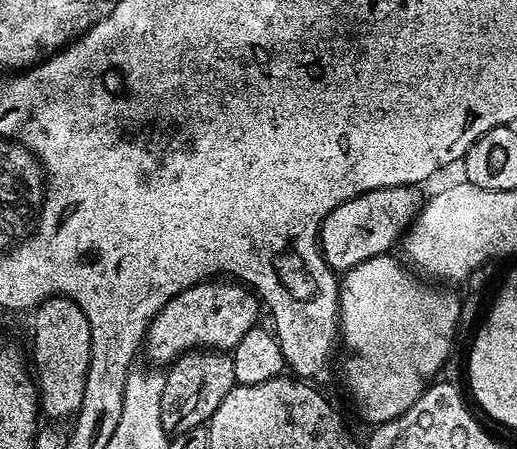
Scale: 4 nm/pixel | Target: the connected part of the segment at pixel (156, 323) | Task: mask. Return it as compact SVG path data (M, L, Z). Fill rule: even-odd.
M207 280L182 290L152 319L146 330L144 354L154 362L170 364L190 350L233 351L244 332L259 325L260 299L249 286L237 280Z

